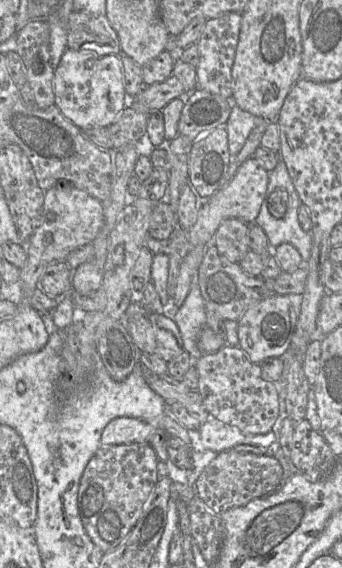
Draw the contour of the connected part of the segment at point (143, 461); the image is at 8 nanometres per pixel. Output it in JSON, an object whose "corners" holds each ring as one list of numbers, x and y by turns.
{"corners":[[148,443,99,446,82,474,78,509,83,527,101,551,113,551,140,518,156,482,159,459]]}

